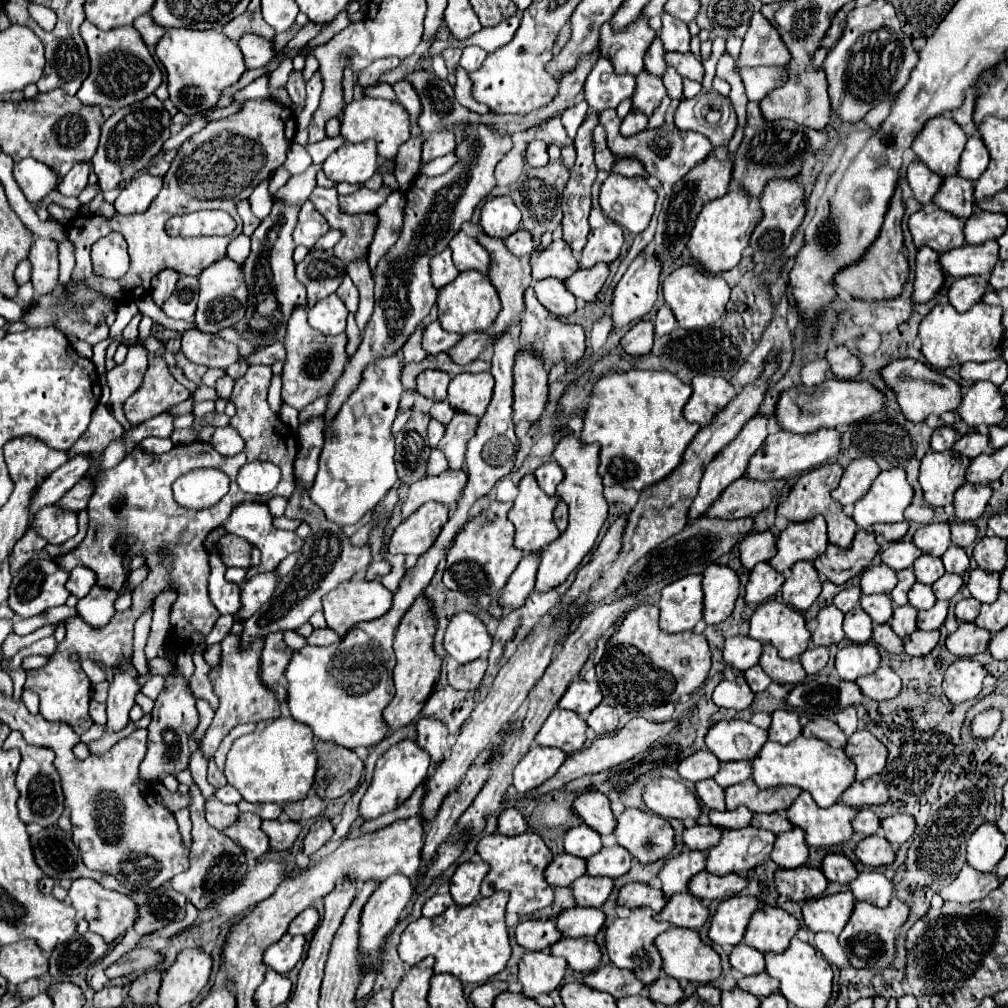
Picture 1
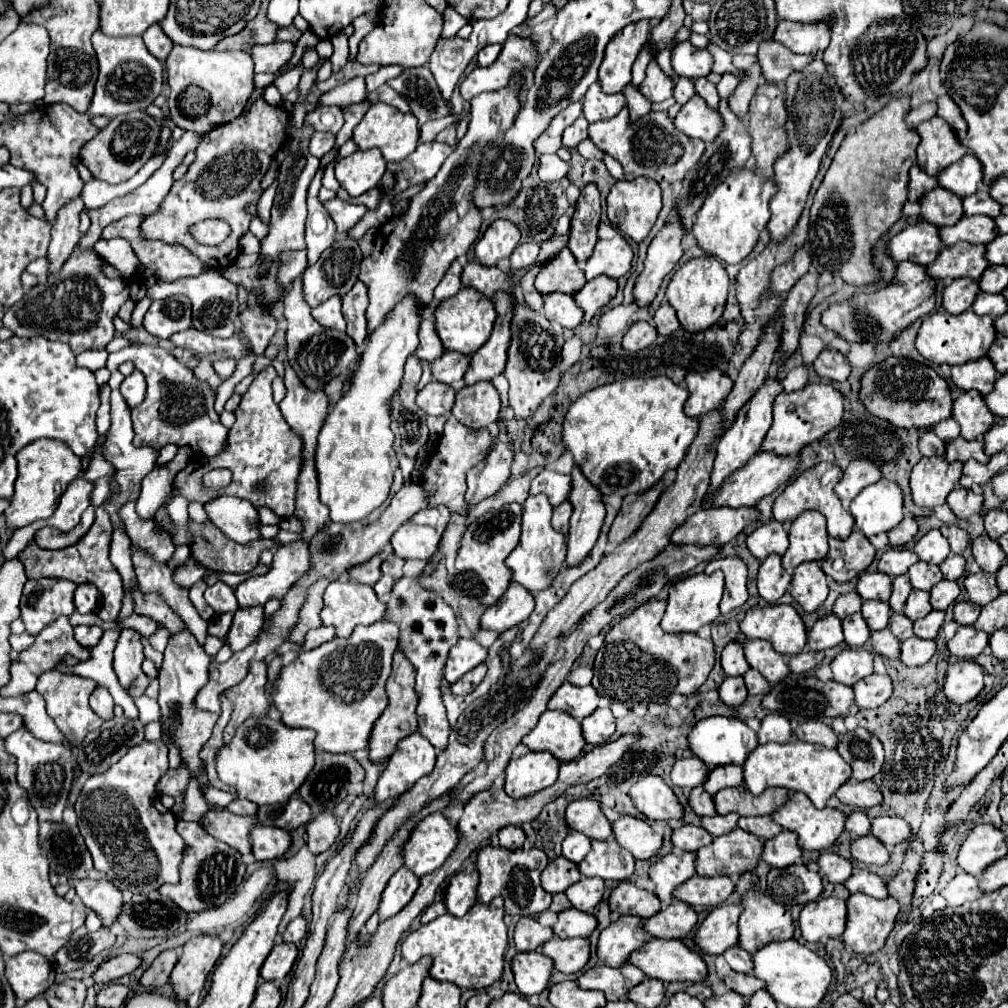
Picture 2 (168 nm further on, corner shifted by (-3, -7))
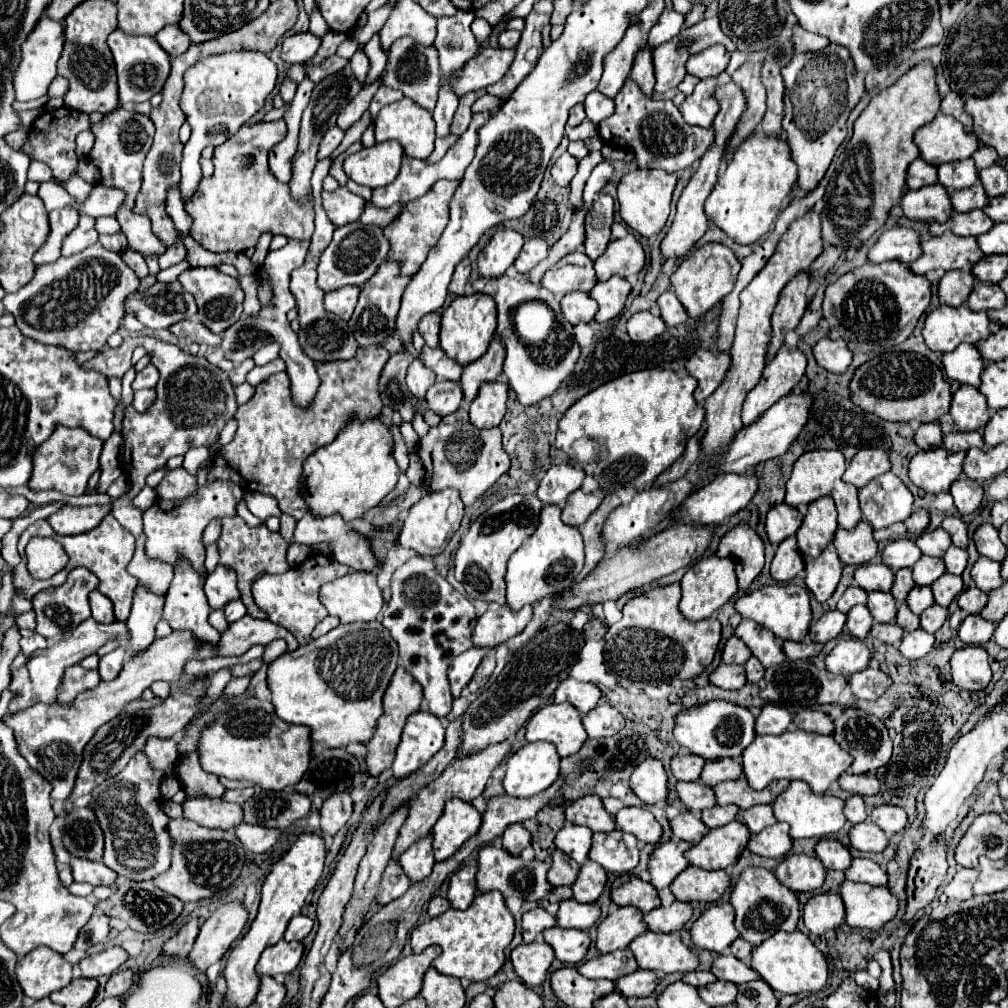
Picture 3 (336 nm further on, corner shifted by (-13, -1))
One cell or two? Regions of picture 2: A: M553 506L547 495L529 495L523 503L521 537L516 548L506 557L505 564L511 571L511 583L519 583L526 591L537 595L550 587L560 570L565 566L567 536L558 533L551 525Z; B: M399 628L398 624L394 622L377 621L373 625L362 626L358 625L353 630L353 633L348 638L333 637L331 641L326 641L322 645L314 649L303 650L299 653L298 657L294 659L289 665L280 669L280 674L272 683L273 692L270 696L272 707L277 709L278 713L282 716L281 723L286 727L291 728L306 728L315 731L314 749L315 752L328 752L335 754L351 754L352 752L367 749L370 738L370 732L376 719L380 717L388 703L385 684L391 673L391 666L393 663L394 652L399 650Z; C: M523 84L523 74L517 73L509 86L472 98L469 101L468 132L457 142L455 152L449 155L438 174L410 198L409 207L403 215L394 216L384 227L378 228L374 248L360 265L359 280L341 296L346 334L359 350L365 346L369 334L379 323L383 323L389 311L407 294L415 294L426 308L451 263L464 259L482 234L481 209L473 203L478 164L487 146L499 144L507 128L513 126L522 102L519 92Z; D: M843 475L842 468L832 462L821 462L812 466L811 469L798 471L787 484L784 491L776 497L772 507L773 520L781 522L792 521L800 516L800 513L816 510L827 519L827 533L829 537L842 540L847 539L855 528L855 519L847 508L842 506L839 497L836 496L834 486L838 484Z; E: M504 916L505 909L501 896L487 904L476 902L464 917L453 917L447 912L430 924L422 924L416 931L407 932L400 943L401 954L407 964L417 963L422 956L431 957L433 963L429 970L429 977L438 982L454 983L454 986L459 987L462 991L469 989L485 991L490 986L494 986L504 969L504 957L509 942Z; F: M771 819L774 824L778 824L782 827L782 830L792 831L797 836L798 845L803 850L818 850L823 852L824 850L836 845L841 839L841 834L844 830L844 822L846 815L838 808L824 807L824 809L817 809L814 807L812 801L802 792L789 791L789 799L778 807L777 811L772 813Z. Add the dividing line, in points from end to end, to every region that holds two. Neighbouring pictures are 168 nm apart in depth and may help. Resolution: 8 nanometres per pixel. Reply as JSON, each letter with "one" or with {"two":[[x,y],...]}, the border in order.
{"A":"one","B":"one","C":{"two":[[358,280],[365,284],[368,295],[365,317],[369,333]]},"D":"one","E":"one","F":"one"}

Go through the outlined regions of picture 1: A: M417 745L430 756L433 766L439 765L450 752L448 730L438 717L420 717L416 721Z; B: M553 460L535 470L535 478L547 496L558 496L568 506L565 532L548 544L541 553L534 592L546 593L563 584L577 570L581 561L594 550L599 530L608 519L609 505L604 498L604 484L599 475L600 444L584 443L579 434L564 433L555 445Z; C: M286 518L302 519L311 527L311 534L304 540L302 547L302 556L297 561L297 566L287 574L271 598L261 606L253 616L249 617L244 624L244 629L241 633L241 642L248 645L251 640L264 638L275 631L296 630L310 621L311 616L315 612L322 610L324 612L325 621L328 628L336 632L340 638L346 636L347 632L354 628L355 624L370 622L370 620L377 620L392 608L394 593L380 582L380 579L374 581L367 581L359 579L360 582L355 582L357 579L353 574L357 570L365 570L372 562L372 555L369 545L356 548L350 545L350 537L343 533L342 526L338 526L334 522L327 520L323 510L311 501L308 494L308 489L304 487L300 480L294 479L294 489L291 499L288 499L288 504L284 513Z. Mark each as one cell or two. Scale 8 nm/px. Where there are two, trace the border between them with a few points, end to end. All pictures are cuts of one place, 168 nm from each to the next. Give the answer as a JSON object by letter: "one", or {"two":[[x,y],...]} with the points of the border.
{"A":"one","B":{"two":[[553,460],[560,465],[563,473],[562,480],[555,490],[556,494]]},"C":{"two":[[353,579],[343,581],[337,587],[332,588],[321,600],[322,609]]}}

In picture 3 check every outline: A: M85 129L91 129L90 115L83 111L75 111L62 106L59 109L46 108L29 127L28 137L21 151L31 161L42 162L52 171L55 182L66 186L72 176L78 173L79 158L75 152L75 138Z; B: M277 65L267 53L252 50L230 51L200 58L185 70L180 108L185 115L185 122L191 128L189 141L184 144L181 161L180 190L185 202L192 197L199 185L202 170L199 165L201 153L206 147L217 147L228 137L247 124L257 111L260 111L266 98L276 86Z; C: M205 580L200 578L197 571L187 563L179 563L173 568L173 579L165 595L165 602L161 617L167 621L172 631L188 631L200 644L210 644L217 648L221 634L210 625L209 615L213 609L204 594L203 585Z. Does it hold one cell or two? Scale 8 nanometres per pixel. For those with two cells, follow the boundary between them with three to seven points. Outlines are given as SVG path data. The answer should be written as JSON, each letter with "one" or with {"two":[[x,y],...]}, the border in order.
{"A":"one","B":"one","C":"one"}

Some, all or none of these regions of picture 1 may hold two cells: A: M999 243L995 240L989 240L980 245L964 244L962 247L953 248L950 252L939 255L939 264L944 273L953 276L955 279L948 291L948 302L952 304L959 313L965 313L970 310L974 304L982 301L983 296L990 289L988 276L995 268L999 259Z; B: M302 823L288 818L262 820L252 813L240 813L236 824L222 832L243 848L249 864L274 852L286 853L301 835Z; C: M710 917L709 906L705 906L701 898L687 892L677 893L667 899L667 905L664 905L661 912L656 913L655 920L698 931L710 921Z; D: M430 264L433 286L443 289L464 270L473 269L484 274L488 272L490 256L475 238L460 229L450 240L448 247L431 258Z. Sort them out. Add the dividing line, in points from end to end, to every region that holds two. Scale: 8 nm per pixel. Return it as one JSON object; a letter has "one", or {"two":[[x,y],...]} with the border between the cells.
{"A":{"two":[[986,278],[978,274],[966,275],[955,279]]},"B":{"two":[[262,820],[260,828],[267,837],[271,852]]},"C":"one","D":{"two":[[448,246],[451,251],[452,262],[460,271]]}}

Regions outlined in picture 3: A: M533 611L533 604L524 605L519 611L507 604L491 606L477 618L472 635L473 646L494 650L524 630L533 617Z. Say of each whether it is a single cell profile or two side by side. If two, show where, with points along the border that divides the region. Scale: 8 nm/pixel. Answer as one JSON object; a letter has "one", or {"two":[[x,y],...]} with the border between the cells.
{"A":"one"}

